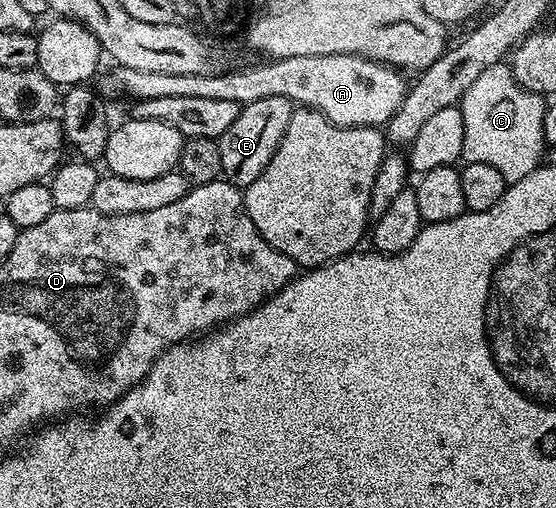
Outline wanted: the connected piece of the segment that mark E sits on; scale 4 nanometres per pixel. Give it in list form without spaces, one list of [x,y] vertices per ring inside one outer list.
[[[286,96],[258,98],[243,104],[236,115],[236,123],[232,123],[232,127],[228,127],[228,131],[224,131],[224,135],[216,141],[216,161],[221,176],[239,187],[253,183],[262,174],[264,167],[268,167],[294,111],[295,106]]]

